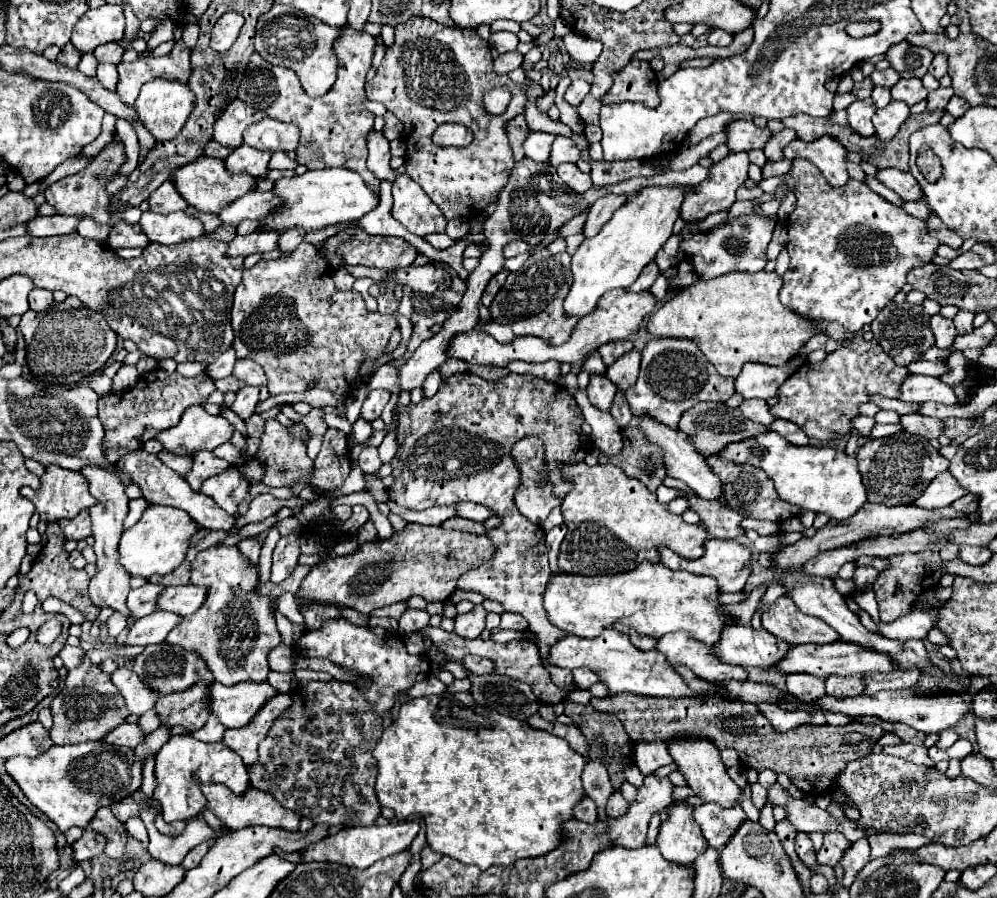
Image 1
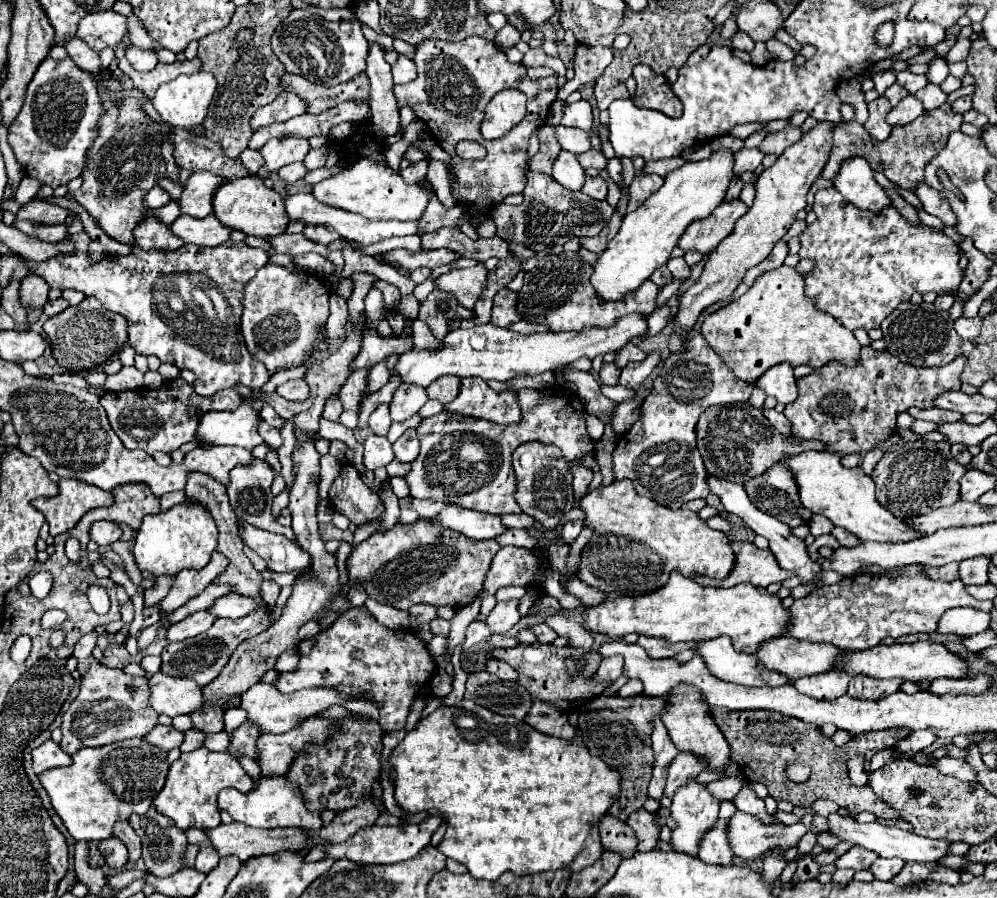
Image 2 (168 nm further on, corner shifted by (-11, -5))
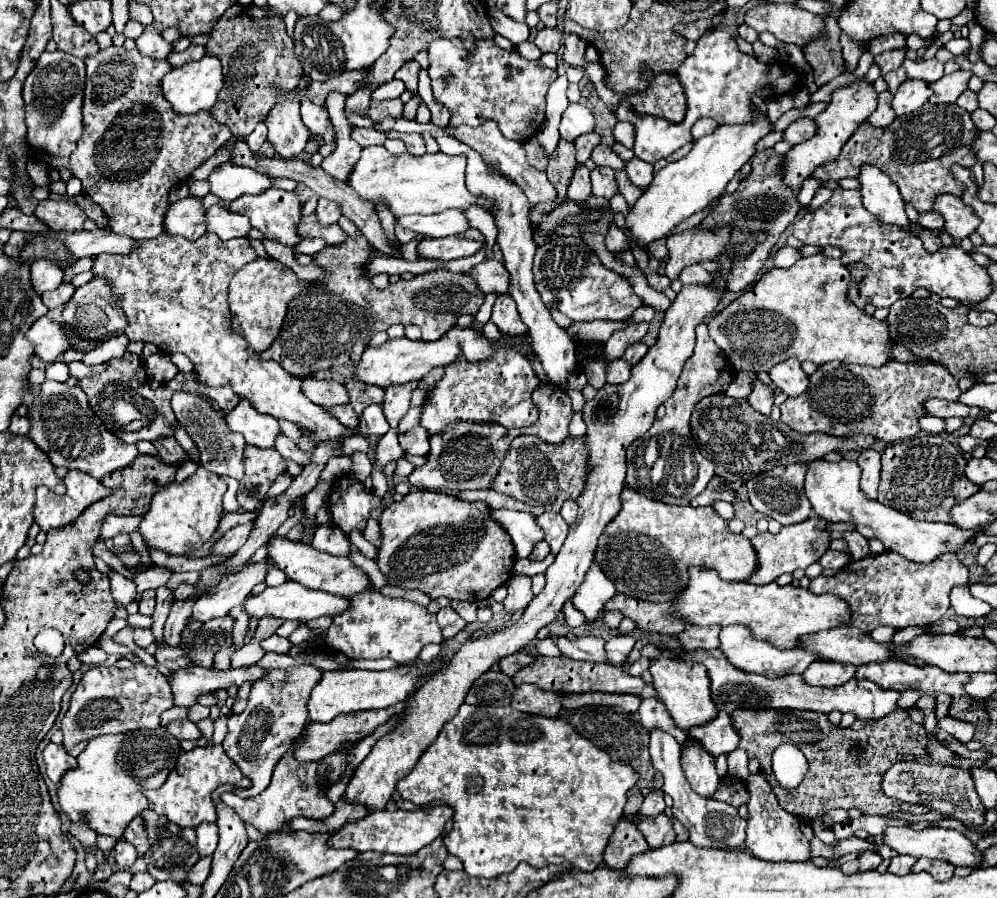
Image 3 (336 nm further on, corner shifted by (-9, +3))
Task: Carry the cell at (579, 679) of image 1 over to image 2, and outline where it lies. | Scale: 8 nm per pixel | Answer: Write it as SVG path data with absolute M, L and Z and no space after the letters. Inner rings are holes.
M610 656L604 658L598 666L598 672L594 674L594 680L606 680L606 682L616 682L622 676L622 664L624 660L620 656Z

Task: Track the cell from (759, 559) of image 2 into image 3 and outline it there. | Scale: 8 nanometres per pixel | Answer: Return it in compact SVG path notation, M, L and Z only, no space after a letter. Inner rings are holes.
M812 516L800 524L792 524L792 526L782 526L782 530L778 534L762 534L758 532L754 526L746 526L744 528L744 536L750 538L750 542L754 544L756 548L756 554L760 558L760 566L758 570L754 572L754 576L748 580L752 584L768 584L768 582L774 582L780 574L784 572L794 572L796 568L808 568L810 564L818 562L820 556L828 550L830 546L830 532L826 530L828 522L826 520L820 520L818 516Z

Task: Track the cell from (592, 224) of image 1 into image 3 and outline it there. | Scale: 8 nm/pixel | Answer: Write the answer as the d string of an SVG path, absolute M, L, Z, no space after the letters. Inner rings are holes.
M632 158L630 162L626 162L626 174L630 178L630 182L638 188L648 188L648 184L652 182L654 174L652 174L652 164L640 160L640 158Z

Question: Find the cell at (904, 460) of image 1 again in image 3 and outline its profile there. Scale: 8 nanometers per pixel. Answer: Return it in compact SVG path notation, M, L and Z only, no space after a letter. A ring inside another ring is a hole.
M916 436L906 442L892 444L882 454L878 502L888 504L908 516L924 516L932 522L950 522L948 512L952 506L980 490L964 476L964 468L966 458L962 456L960 448L942 436Z

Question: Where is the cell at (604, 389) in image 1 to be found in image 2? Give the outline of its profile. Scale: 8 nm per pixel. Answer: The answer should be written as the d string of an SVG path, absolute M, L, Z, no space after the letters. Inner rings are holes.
M604 364L602 370L600 370L600 380L602 380L602 384L618 386L618 376L620 376L620 370L616 368L616 364Z

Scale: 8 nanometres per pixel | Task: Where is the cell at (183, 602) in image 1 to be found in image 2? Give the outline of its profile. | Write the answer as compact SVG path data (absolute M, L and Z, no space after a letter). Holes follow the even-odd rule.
M230 592L222 598L218 598L206 612L210 612L216 618L242 618L246 614L250 614L258 604L262 604L262 600L254 600L236 592Z

